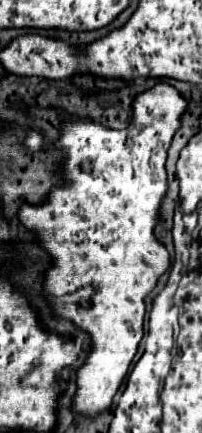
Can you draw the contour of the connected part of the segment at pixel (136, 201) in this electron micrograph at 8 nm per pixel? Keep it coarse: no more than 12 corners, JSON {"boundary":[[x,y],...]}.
{"boundary":[[186,100],[126,130],[66,116],[68,186],[18,220],[92,336],[74,410],[110,408],[168,270],[154,238]]}

